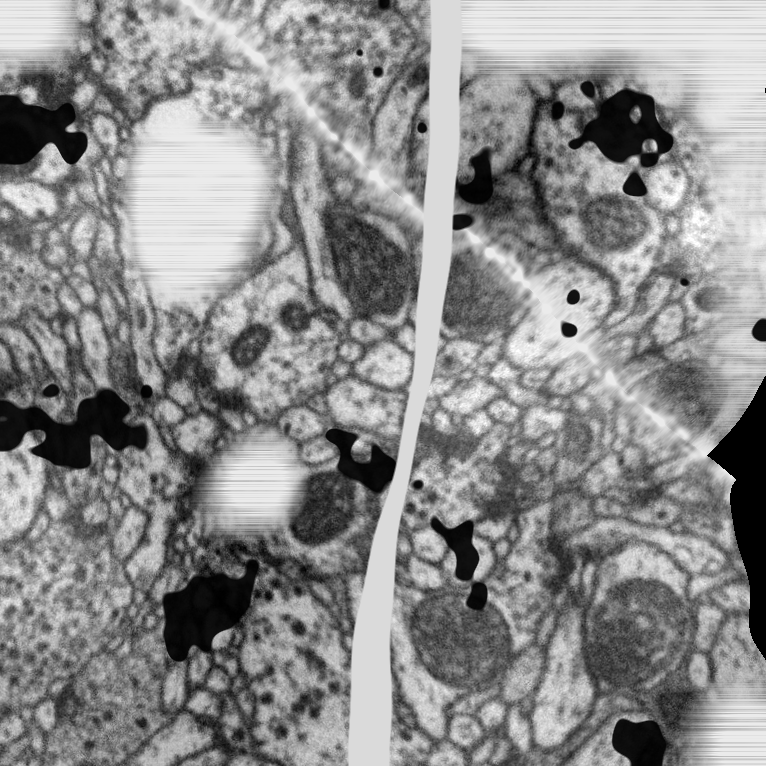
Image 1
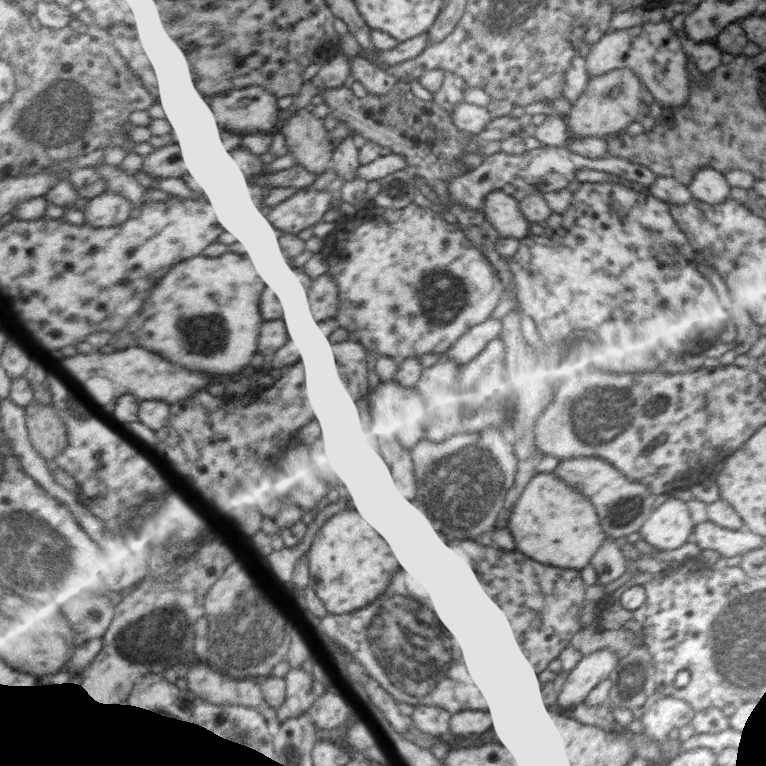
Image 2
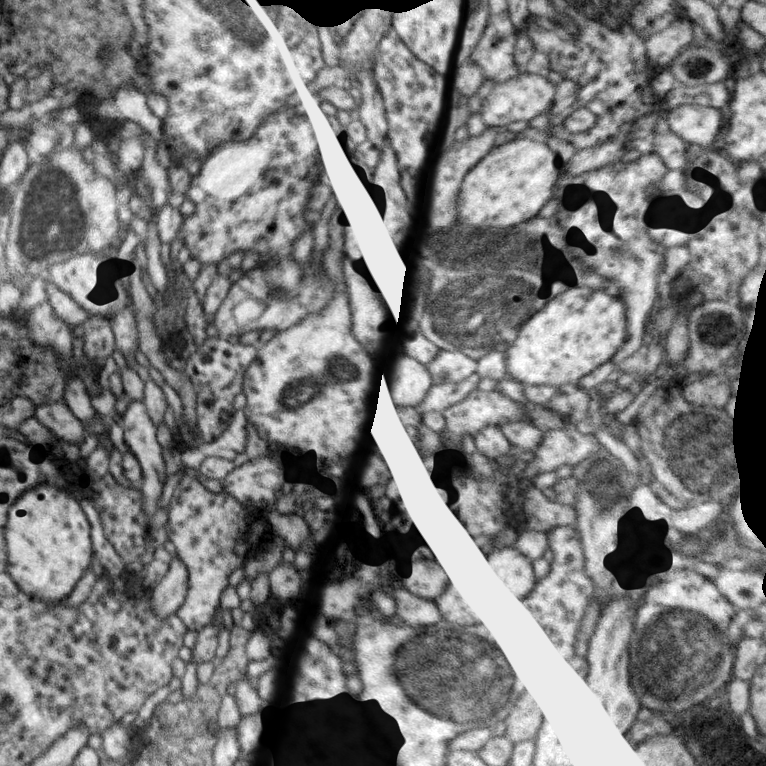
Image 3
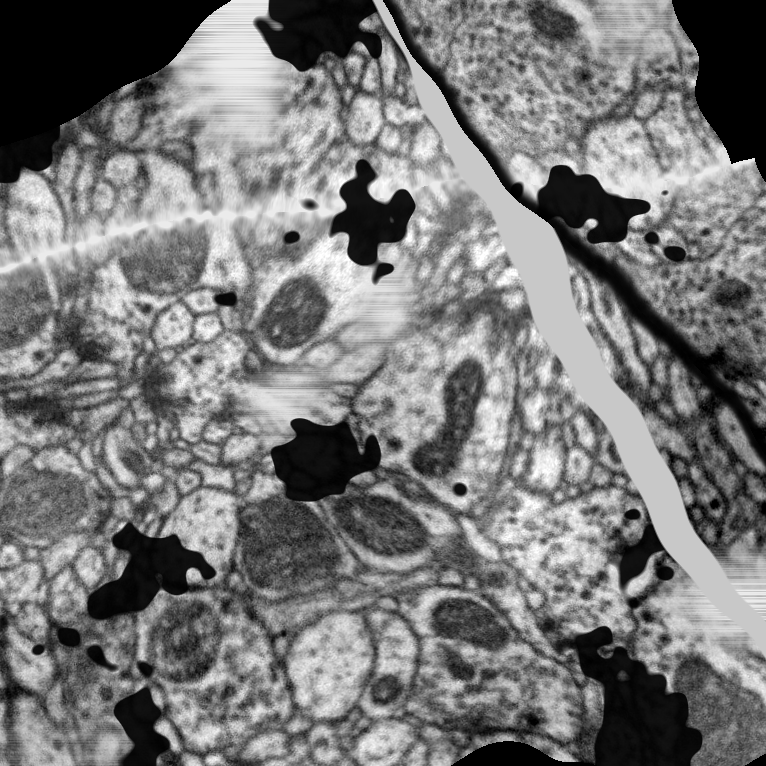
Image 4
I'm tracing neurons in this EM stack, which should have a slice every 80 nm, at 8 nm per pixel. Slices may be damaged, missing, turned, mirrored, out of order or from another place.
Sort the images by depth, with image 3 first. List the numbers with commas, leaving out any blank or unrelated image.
3, 1, 4, 2

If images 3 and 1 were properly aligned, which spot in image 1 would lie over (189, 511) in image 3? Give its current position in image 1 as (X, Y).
(144, 458)

